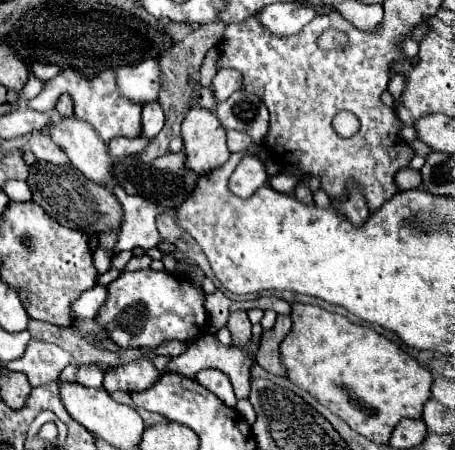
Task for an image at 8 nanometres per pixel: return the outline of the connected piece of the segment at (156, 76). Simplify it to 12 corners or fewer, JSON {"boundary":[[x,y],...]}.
{"boundary":[[148,57],[116,71],[120,93],[144,105],[158,99],[162,71]]}

